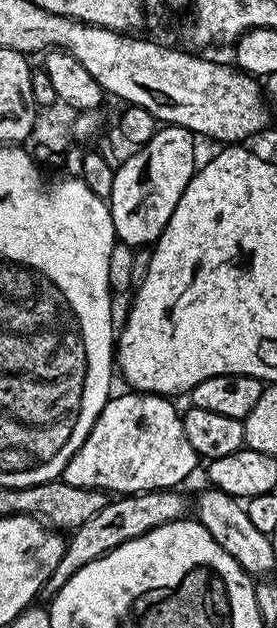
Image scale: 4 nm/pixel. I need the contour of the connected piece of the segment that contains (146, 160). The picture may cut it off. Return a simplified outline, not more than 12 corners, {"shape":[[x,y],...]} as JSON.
{"shape":[[162,126],[114,170],[113,234],[148,248],[199,166]]}

